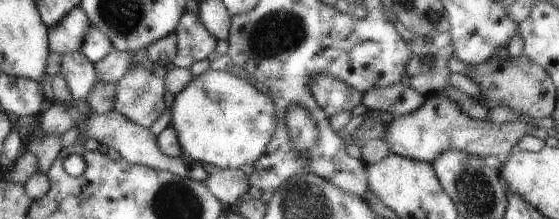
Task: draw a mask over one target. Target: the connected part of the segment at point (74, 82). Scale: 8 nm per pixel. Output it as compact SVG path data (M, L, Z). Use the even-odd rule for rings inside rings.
M80 50L62 55L60 73L63 74L73 98L85 102L93 85L99 82L94 64Z

